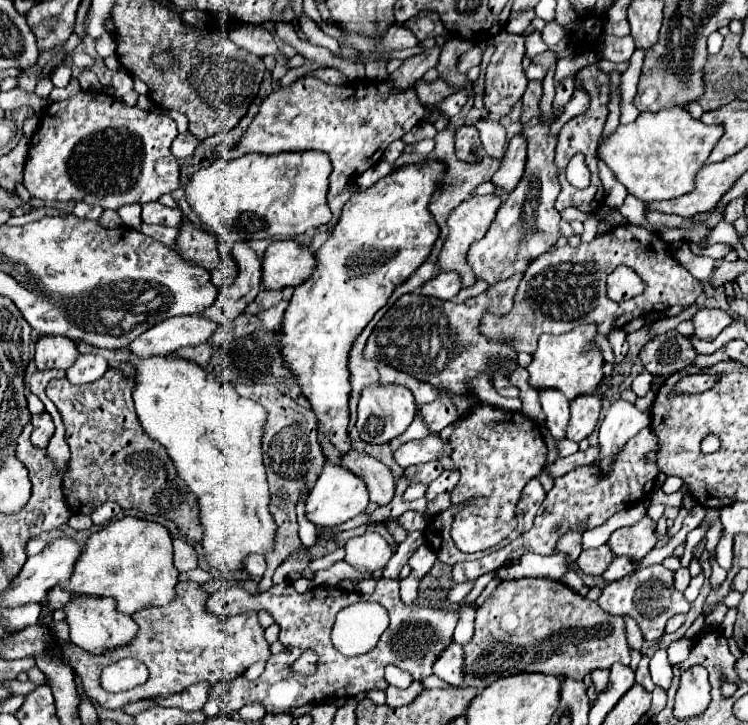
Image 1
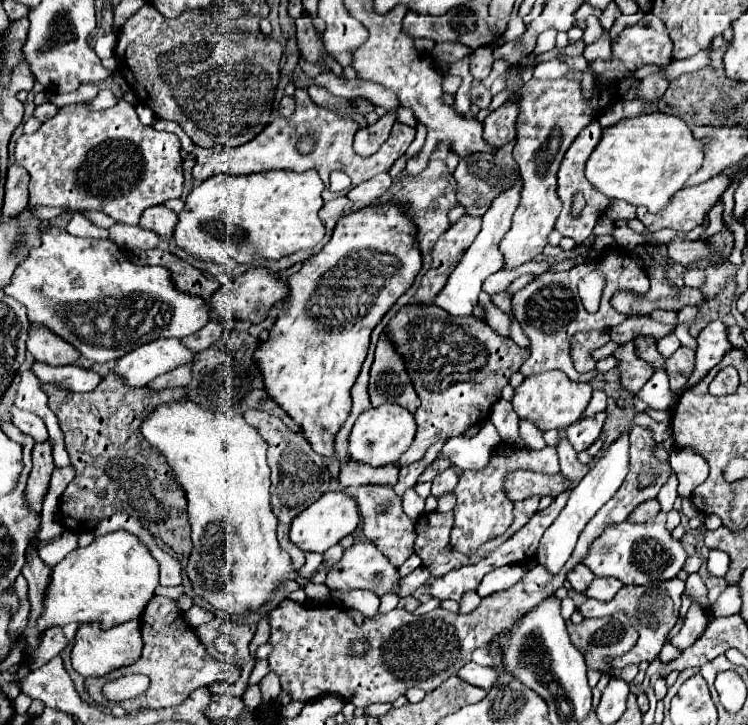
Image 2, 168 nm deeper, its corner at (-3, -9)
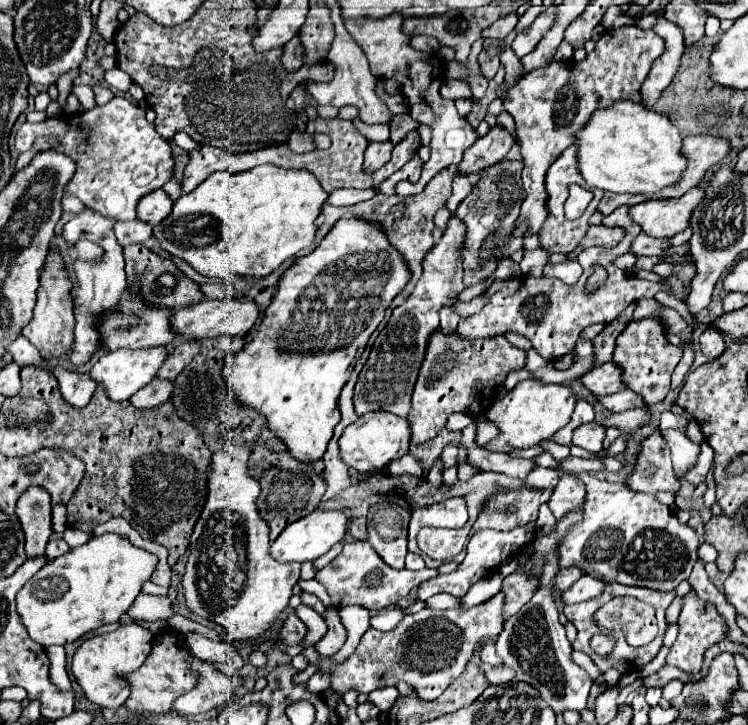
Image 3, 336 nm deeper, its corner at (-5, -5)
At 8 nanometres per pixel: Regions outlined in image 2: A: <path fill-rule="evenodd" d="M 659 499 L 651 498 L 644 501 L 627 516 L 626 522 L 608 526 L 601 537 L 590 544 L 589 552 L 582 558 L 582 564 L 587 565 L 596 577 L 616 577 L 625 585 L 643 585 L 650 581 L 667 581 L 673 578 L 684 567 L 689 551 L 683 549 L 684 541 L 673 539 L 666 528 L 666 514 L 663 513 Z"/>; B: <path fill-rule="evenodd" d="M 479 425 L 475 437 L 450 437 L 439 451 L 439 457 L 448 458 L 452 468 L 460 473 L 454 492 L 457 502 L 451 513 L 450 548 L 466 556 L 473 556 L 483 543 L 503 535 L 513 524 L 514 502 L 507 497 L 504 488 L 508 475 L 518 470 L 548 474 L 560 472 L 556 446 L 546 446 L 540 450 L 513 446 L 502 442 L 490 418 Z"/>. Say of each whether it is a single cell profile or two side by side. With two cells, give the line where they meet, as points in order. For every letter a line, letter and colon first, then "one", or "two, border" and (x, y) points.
A: two, border (661, 512), (640, 523), (626, 522)
B: two, border (501, 441), (490, 453), (487, 463), (483, 467), (466, 469), (460, 473)

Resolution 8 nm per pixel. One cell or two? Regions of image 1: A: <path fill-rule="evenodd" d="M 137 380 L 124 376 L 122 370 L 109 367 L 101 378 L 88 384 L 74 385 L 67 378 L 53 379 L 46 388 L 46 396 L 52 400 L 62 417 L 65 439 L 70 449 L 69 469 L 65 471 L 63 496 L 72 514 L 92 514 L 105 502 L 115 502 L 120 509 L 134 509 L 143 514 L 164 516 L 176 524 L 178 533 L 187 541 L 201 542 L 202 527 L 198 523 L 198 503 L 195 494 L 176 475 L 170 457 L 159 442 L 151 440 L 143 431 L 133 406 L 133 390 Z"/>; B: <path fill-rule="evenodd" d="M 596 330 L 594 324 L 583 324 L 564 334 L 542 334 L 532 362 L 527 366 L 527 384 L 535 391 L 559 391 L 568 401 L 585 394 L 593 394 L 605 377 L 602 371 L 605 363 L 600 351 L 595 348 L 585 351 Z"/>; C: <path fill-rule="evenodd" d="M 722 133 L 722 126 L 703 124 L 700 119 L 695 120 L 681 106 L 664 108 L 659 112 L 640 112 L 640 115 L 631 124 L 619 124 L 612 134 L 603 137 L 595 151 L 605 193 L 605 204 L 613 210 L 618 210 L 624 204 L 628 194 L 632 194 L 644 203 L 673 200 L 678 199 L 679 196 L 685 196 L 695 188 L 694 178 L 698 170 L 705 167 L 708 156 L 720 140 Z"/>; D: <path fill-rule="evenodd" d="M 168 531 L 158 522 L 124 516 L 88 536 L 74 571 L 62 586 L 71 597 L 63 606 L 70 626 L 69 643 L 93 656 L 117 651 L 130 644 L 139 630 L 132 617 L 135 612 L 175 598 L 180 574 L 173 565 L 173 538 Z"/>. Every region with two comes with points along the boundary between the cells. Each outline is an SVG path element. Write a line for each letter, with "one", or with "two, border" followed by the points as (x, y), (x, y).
A: one
B: one
C: two, border (598, 160), (605, 164), (628, 193)
D: two, border (71, 598), (79, 595), (108, 597), (114, 601), (114, 606), (120, 612), (131, 616)

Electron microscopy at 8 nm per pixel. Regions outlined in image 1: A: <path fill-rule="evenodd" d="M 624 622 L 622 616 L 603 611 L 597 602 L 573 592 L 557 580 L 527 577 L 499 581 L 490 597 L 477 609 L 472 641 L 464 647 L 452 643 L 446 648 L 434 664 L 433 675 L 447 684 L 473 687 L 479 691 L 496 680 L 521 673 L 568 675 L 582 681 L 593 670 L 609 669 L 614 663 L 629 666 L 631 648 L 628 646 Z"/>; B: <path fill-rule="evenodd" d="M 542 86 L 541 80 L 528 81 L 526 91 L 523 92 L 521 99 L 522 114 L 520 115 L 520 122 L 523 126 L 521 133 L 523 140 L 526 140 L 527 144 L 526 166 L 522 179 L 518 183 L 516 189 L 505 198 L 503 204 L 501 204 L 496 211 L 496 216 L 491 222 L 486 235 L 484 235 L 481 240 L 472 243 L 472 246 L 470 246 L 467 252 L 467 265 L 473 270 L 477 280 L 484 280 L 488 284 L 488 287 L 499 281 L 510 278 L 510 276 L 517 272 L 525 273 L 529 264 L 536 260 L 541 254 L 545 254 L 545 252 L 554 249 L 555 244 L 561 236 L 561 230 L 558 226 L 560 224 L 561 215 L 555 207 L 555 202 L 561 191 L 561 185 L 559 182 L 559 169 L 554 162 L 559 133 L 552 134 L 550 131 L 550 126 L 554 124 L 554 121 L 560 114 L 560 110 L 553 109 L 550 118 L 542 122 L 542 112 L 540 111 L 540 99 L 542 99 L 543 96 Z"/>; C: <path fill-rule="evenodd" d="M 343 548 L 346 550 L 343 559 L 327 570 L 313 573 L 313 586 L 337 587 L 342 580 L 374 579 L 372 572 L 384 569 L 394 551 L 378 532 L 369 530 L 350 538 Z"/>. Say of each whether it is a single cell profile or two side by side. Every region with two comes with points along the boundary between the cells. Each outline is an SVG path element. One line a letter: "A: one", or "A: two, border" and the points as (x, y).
A: two, border (463, 647), (465, 671), (462, 680), (463, 684)
B: one
C: two, border (342, 559), (350, 566), (362, 572), (371, 573)

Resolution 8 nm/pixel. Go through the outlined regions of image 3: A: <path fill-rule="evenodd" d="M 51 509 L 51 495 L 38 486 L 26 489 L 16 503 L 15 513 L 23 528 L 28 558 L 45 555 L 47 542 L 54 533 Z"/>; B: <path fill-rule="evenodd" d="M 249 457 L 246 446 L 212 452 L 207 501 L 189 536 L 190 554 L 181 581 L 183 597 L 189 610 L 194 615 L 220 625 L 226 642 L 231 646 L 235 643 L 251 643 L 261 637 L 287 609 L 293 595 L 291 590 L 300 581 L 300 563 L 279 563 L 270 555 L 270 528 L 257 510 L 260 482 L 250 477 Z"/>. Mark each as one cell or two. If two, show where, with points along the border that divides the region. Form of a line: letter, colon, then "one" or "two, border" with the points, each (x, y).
A: one
B: one

